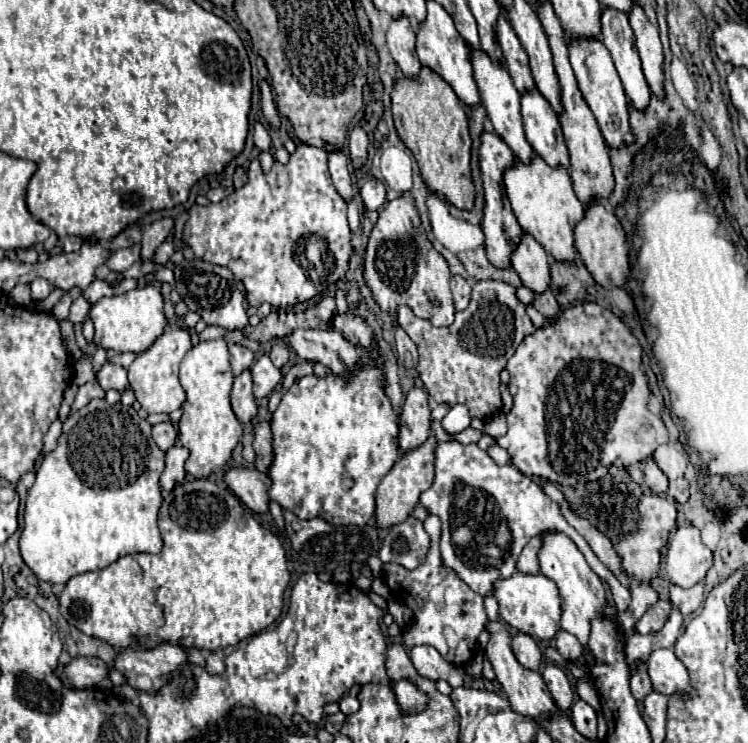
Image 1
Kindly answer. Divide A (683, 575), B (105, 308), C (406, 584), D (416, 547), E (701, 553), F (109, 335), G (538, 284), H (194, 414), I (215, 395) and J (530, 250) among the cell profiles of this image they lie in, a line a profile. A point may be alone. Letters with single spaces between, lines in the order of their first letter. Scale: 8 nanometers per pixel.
A E
B F
C
D
G J
H I

